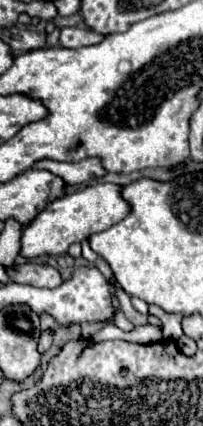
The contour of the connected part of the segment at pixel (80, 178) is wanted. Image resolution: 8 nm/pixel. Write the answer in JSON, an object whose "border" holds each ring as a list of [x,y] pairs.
{"border":[[[42,159],[42,161],[36,161],[32,167],[58,175],[66,185],[90,183],[90,181],[106,175],[100,159],[84,159],[78,163],[60,163],[60,161],[52,161],[52,159]]]}

